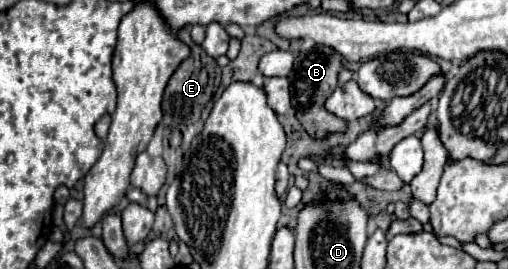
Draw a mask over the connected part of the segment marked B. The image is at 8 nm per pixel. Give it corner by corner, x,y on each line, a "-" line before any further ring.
316,44
314,48
306,48
296,54
294,58
294,70
288,76
292,86
292,106
296,110
296,118
300,126
308,132
314,140
326,140
328,134
344,134
348,130
346,122
330,114
322,102
332,94
332,90
338,86
338,72
342,68
342,56
328,46

